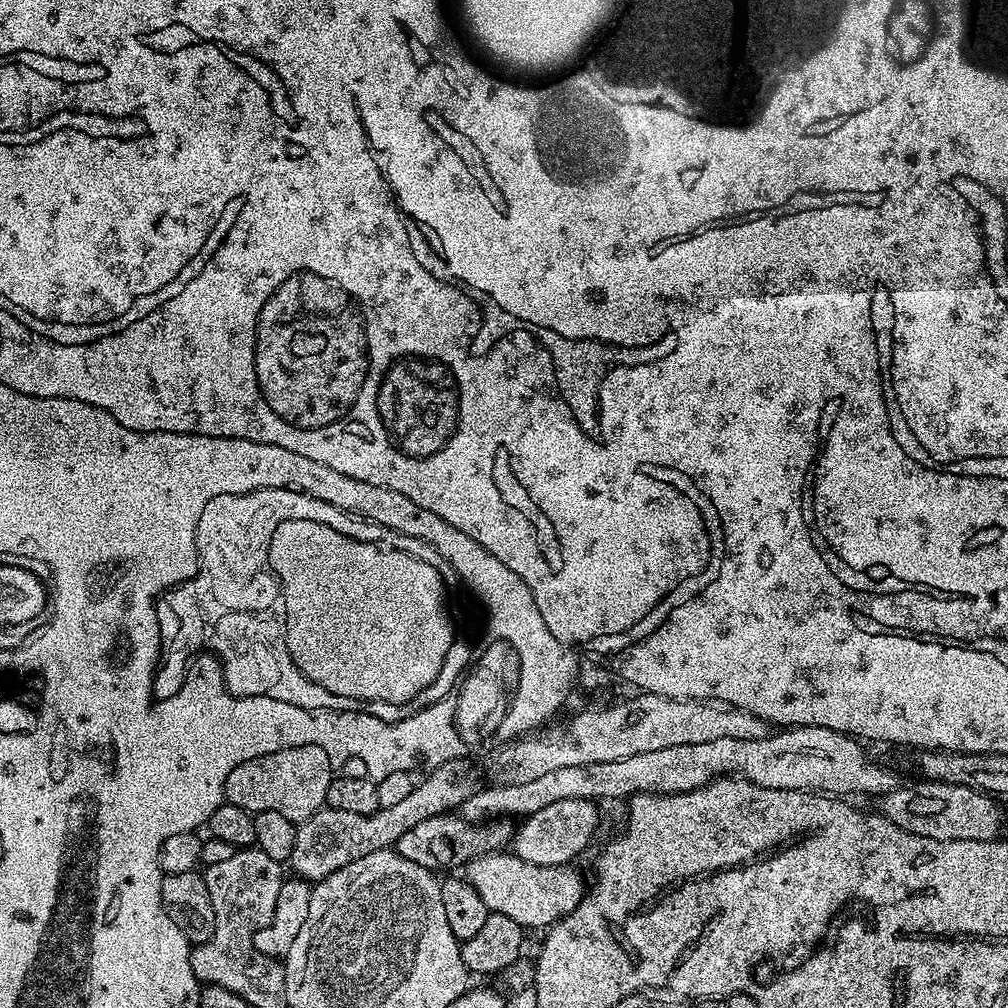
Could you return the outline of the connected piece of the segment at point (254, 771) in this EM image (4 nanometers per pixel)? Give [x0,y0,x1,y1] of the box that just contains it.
[224,746,329,826]

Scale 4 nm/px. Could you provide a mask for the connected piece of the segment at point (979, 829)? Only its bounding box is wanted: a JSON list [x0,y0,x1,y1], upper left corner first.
[879,779,1003,840]

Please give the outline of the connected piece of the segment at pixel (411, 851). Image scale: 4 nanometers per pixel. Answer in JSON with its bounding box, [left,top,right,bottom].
[394,814,514,874]

